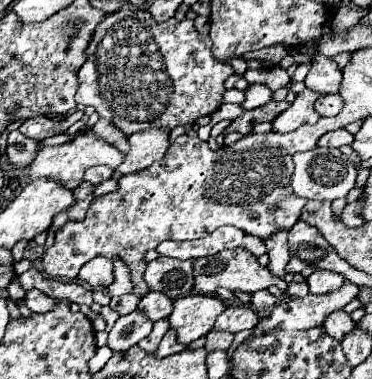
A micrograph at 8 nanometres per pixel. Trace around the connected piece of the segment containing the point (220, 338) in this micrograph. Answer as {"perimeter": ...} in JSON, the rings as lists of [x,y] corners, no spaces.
{"perimeter":[[[211,331],[211,333],[207,333],[207,343],[205,343],[205,351],[207,353],[211,353],[211,351],[217,351],[217,349],[229,349],[229,345],[231,345],[231,341],[233,341],[233,337],[235,335],[231,335],[231,333],[215,333],[215,331]]]}

